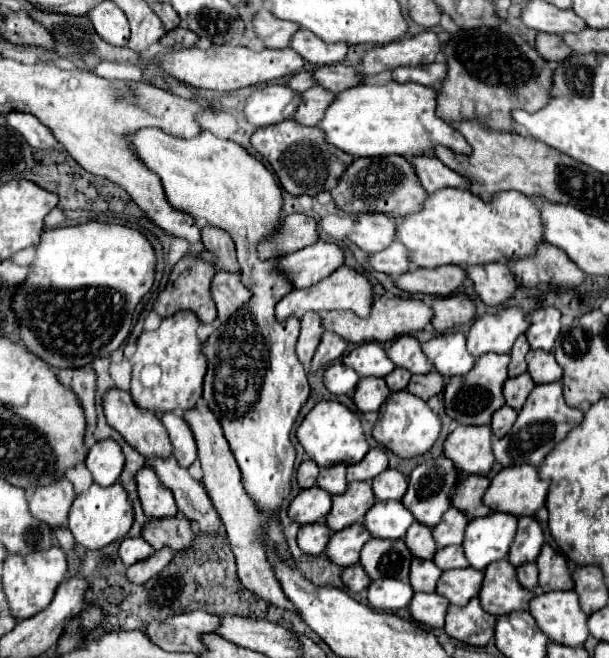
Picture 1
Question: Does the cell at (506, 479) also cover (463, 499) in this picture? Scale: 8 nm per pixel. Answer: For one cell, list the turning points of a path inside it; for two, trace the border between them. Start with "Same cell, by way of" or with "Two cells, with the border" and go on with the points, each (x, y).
Two cells, with the border (490, 479), (489, 487), (487, 488), (487, 491), (485, 492), (482, 501), (483, 504), (486, 504), (492, 511)

